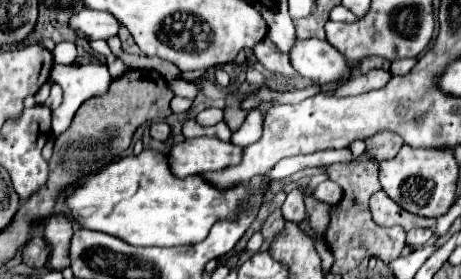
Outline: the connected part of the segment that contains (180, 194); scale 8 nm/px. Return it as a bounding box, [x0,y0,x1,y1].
[66,150,268,246]

